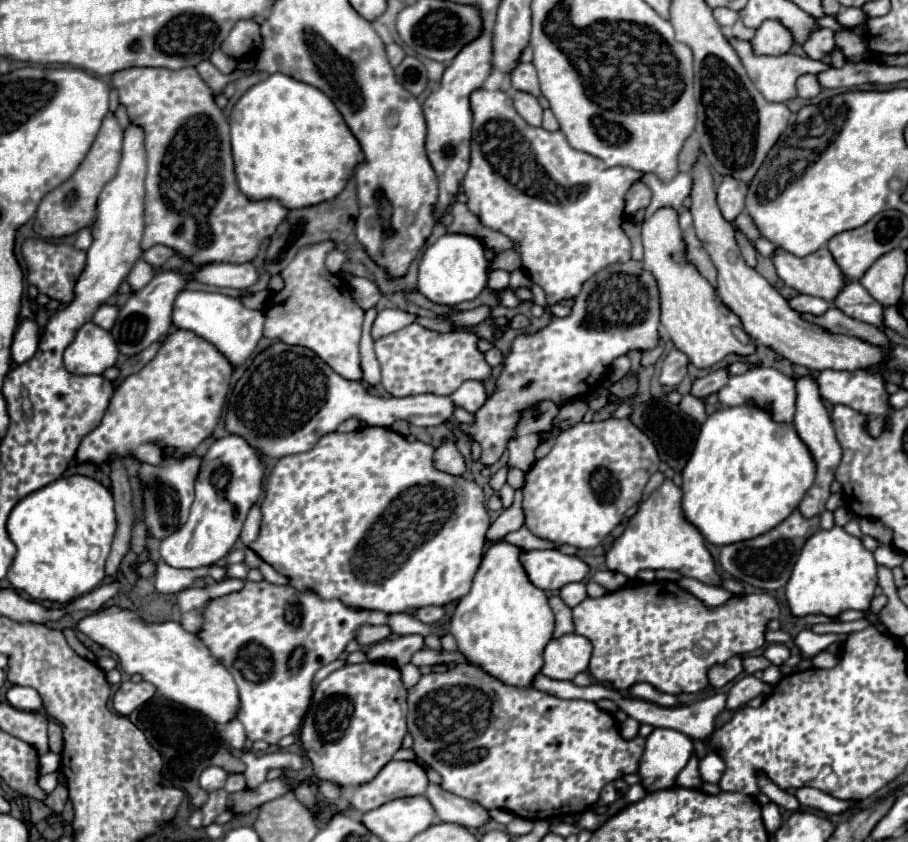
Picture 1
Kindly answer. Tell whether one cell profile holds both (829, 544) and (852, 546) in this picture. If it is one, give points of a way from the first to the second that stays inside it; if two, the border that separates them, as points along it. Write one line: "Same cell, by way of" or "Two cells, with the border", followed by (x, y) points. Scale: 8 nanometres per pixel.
Same cell, by way of (839, 549)

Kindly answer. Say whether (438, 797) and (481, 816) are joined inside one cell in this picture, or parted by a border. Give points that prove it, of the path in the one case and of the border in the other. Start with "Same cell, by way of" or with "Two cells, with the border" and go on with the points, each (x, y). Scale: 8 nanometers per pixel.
Same cell, by way of (465, 816)

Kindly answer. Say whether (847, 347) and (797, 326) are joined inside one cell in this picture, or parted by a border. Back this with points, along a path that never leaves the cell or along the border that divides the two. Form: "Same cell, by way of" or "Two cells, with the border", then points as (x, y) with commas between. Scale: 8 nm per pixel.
Same cell, by way of (819, 345)

